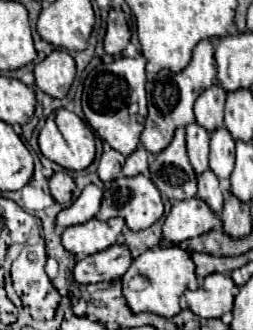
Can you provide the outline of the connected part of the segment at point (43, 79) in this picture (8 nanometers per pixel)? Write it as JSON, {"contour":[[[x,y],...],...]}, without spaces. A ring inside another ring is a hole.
{"contour":[[[53,49],[41,63],[35,65],[35,85],[57,99],[63,99],[75,77],[75,59],[63,51]]]}

